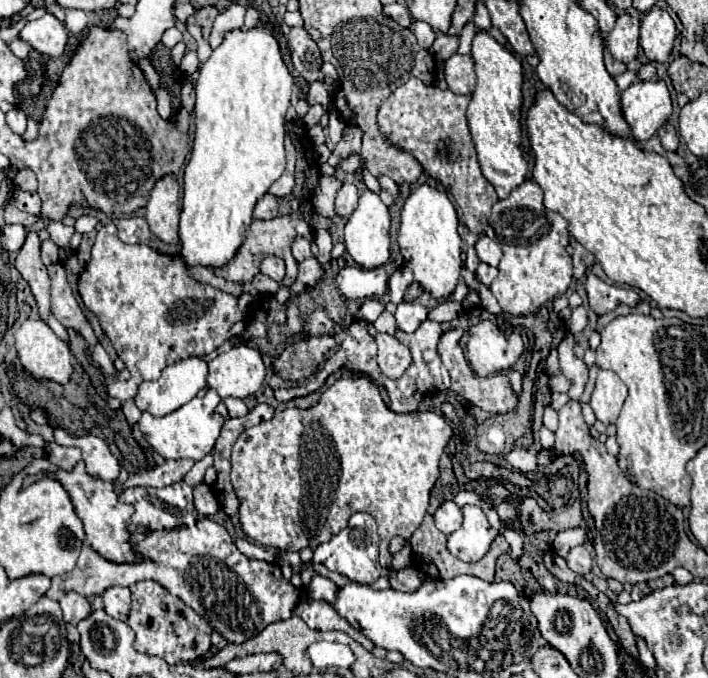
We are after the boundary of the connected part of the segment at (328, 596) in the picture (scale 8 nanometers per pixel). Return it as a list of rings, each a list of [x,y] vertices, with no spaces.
[[[316,576],[312,582],[310,582],[310,588],[308,588],[308,594],[314,598],[314,600],[324,600],[328,604],[332,604],[336,600],[336,592],[338,592],[338,586],[324,578],[324,576]]]

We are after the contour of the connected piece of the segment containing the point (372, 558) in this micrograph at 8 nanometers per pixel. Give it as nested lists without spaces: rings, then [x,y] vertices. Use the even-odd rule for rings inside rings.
[[[356,512],[356,514],[352,514],[352,518],[350,518],[350,522],[344,530],[340,530],[336,536],[332,536],[328,542],[320,544],[314,550],[312,562],[324,564],[328,570],[338,572],[338,574],[350,578],[352,582],[372,584],[380,576],[380,570],[378,570],[378,540],[380,538],[376,534],[376,520],[366,512]]]

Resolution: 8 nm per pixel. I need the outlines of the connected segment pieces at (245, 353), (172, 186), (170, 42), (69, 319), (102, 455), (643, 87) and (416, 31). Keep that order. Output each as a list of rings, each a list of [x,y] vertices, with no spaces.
[[[234,346],[208,362],[208,386],[224,398],[252,396],[264,382],[262,356],[250,346]]]
[[[166,174],[154,184],[146,204],[146,220],[154,236],[168,244],[176,244],[180,220],[180,186],[174,174]]]
[[[168,28],[168,30],[164,32],[164,36],[162,36],[162,44],[164,44],[166,48],[174,48],[180,40],[182,40],[182,32],[180,32],[178,28]]]
[[[50,264],[48,266],[48,274],[52,278],[52,314],[56,316],[56,320],[64,326],[64,328],[74,328],[84,340],[86,344],[92,348],[98,344],[98,338],[92,330],[92,326],[88,324],[88,320],[82,314],[82,308],[78,306],[72,288],[66,280],[66,272],[64,266],[58,264]]]
[[[54,430],[56,442],[62,446],[76,446],[82,450],[82,460],[86,464],[86,472],[90,476],[100,478],[100,480],[110,480],[114,482],[120,474],[120,464],[108,450],[108,444],[98,438],[98,436],[84,436],[84,438],[74,438],[66,434],[64,430]]]
[[[634,82],[620,96],[622,116],[636,142],[646,142],[672,112],[670,92],[664,82]]]
[[[418,20],[412,22],[410,30],[412,30],[412,34],[416,36],[418,44],[420,44],[422,48],[426,48],[426,50],[434,44],[434,40],[436,40],[436,36],[438,36],[438,34],[430,28],[430,24],[426,24],[426,22],[418,22]]]

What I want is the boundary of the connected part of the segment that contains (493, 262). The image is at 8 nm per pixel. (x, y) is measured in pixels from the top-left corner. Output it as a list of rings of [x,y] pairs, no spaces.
[[[480,236],[474,248],[478,258],[490,266],[498,266],[498,260],[502,260],[502,250],[498,248],[498,242],[490,240],[488,236]]]

